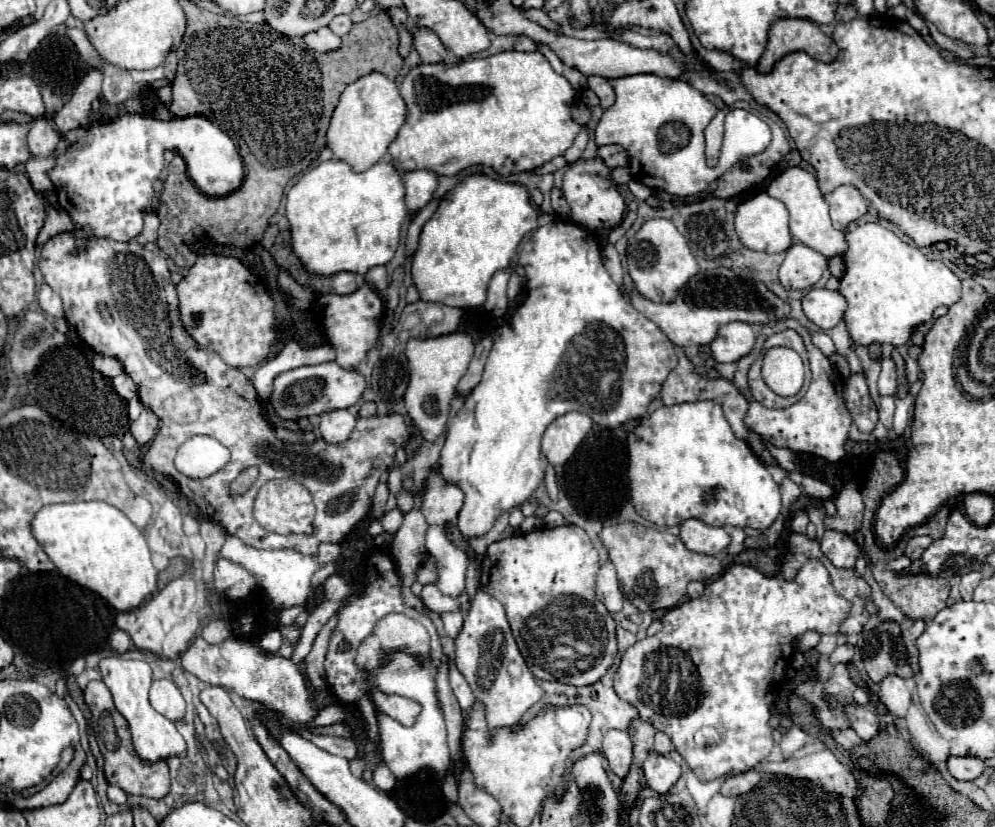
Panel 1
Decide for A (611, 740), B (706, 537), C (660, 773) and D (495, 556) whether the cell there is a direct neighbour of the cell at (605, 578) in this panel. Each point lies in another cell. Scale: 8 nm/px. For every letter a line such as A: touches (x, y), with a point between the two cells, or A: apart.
A: apart
B: apart
C: apart
D: touches (596, 593)

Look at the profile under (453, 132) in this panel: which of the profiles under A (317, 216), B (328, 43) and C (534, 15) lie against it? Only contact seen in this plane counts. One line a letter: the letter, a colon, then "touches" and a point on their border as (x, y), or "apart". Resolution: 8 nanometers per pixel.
A: touches (396, 164)
B: apart
C: apart

